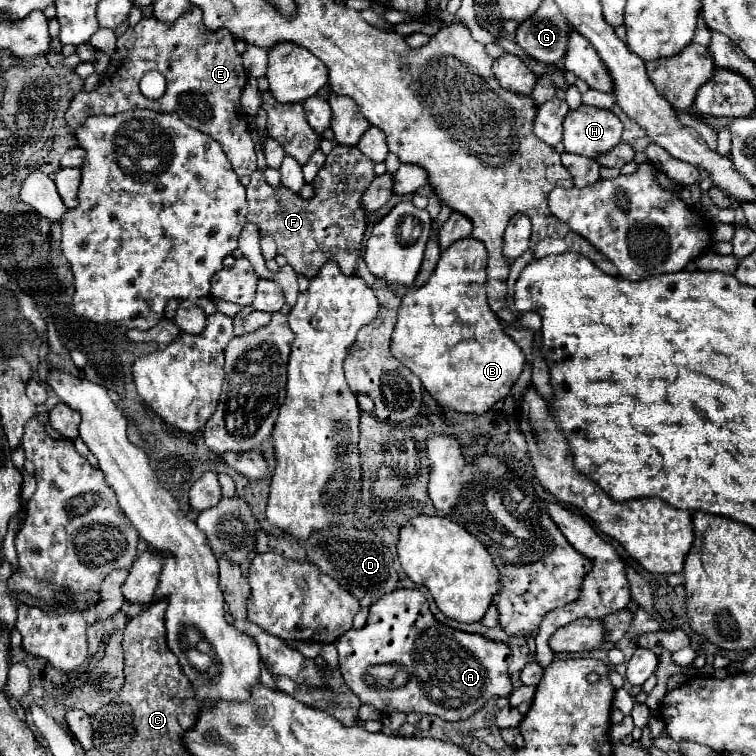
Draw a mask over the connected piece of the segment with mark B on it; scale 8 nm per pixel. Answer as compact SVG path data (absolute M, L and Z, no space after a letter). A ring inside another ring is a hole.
M467 237L443 249L435 271L423 287L411 287L399 307L391 337L391 353L407 365L443 407L459 413L485 413L511 393L525 355L503 331L485 295L487 249Z

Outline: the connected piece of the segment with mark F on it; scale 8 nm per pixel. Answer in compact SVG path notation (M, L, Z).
M337 143L313 181L315 195L311 199L303 199L287 187L269 185L263 171L257 169L247 187L247 221L259 227L261 237L271 237L277 243L277 253L283 255L297 273L313 277L325 261L335 259L339 267L351 275L357 267L357 255L367 227L367 211L361 199L375 179L373 169L375 163L357 147Z

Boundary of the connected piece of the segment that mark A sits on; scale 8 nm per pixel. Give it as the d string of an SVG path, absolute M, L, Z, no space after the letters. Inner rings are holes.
M395 589L391 595L383 595L379 601L375 601L369 607L369 615L367 615L367 623L361 629L351 629L345 635L341 635L337 641L337 651L339 651L339 667L341 667L341 675L345 677L345 683L351 687L351 691L363 701L373 705L375 709L379 709L381 713L393 713L393 711L403 711L403 713L427 713L427 715L435 715L439 719L445 721L461 721L461 719L469 719L473 713L477 713L489 699L493 697L507 697L513 691L511 685L511 677L509 677L509 663L511 663L511 647L507 643L501 641L491 641L483 635L477 633L465 633L459 629L451 629L443 623L439 623L433 613L429 611L429 603L423 597L423 593L419 593L417 589Z

